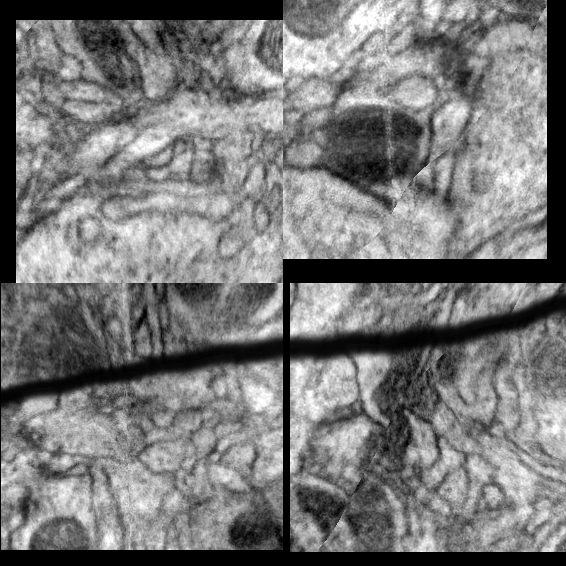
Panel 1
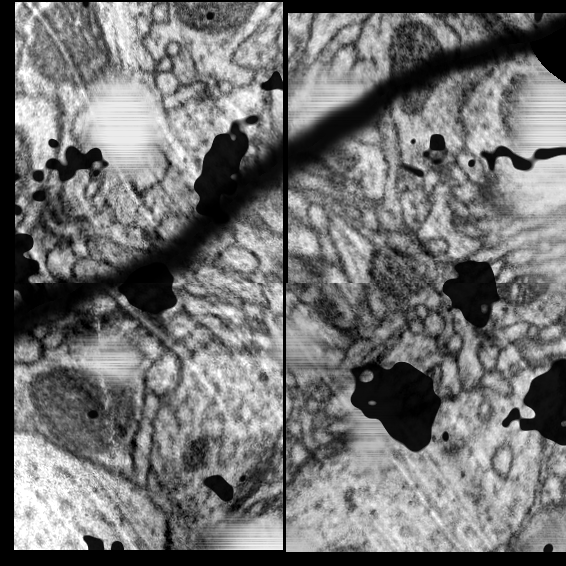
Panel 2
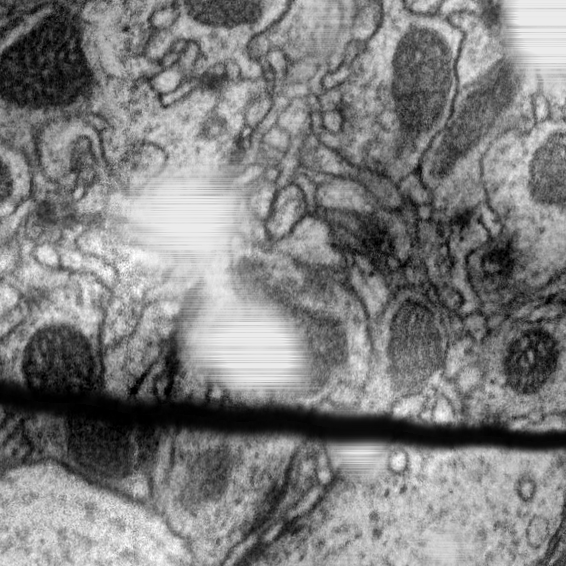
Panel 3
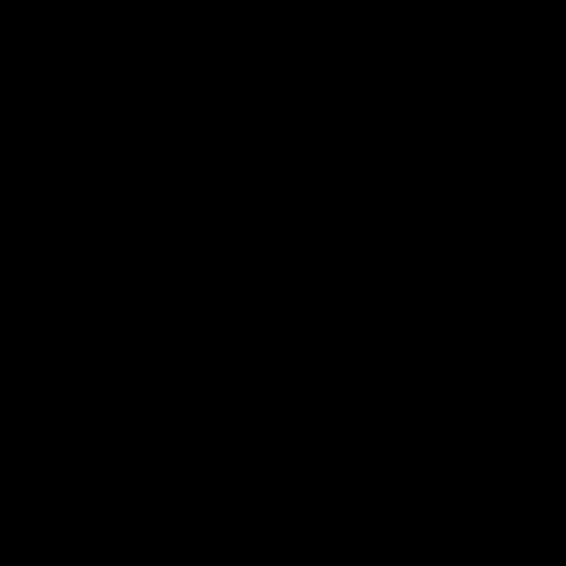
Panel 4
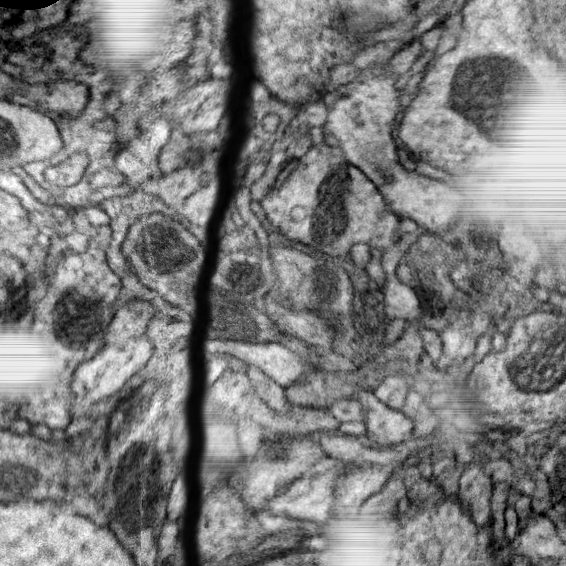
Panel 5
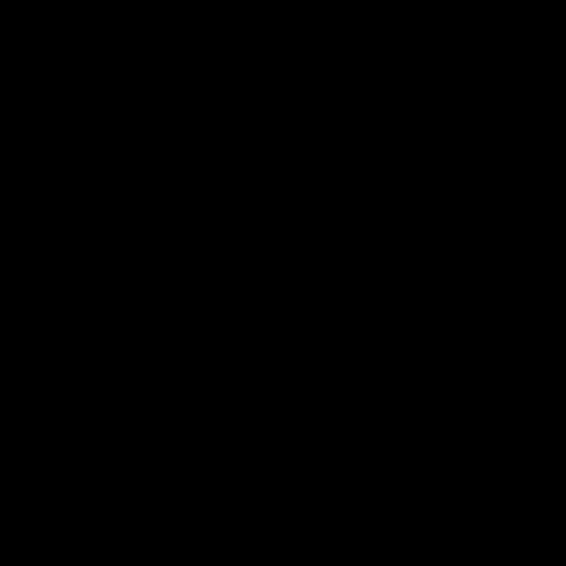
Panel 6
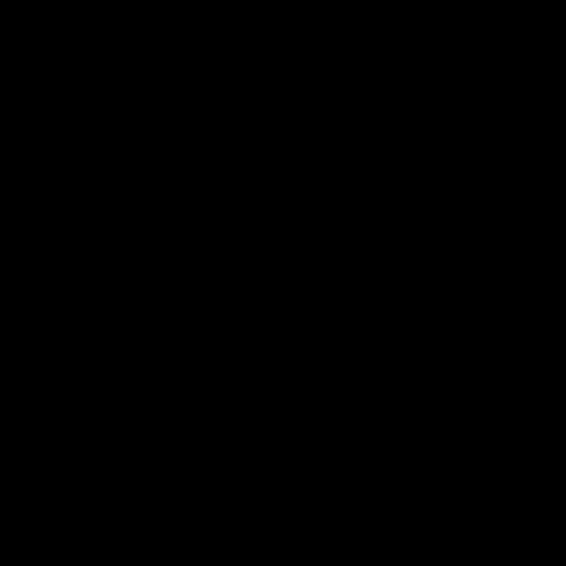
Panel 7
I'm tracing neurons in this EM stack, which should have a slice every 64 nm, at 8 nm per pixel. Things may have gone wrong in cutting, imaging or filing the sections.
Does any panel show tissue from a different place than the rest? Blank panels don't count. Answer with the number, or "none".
none

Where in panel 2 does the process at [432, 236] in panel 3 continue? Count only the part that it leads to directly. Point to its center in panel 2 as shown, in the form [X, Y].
[415, 203]

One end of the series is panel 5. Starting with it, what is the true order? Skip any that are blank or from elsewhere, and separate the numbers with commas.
5, 1, 2, 3

